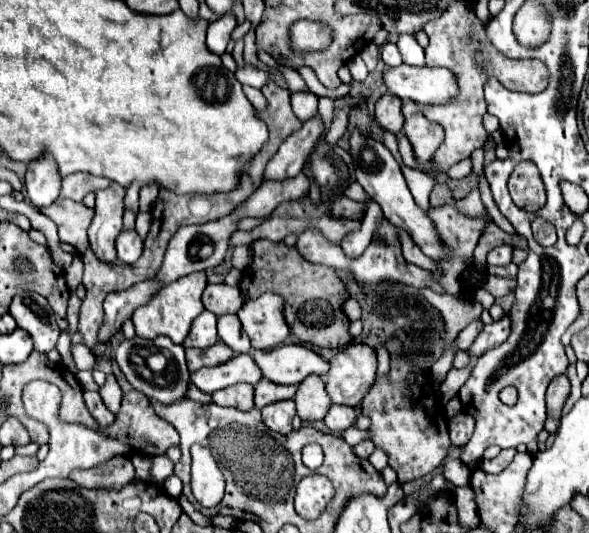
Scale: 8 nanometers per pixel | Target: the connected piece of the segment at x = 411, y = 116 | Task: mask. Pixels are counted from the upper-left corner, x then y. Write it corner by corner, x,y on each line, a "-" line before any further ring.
406,102
402,106
402,114
406,118
404,134
412,142
416,158
424,164
434,156
434,152
442,144
444,128
440,124
436,124
436,122
430,122
422,114
422,108
418,104
414,104
414,102

